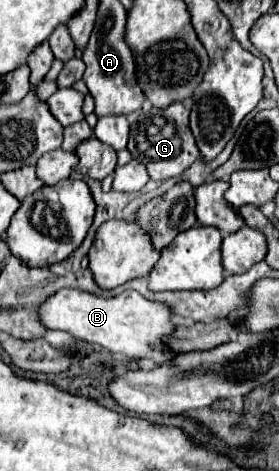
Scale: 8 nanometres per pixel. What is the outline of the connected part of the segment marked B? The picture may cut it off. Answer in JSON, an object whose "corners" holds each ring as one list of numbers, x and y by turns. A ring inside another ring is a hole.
{"corners":[[61,289,49,295,39,307,39,321,47,329,59,329,71,333,75,339,97,343,113,355,125,359,153,359,155,363,165,363,175,355,163,355,159,339,173,331,175,325,169,321,171,311,159,301,149,301,137,291,123,291,117,297,97,297,81,289]]}

